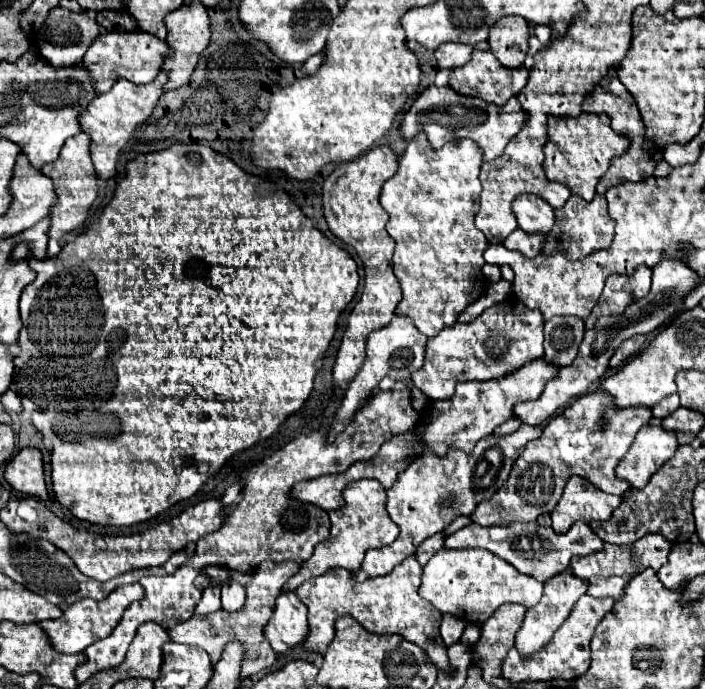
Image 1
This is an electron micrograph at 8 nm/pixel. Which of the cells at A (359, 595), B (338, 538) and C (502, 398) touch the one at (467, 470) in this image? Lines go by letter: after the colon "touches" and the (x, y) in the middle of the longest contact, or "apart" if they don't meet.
A: touches (382, 574)
B: touches (389, 543)
C: touches (457, 448)

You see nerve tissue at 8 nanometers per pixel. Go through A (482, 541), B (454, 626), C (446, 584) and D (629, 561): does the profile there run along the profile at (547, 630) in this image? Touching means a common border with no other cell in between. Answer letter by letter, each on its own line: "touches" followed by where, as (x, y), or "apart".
A: touches (556, 573)
B: apart
C: touches (540, 598)
D: touches (580, 579)

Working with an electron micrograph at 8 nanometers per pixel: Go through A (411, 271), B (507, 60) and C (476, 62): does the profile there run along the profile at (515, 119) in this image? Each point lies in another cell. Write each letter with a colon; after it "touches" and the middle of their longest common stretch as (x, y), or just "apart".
A: touches (474, 143)
B: apart
C: touches (480, 97)

